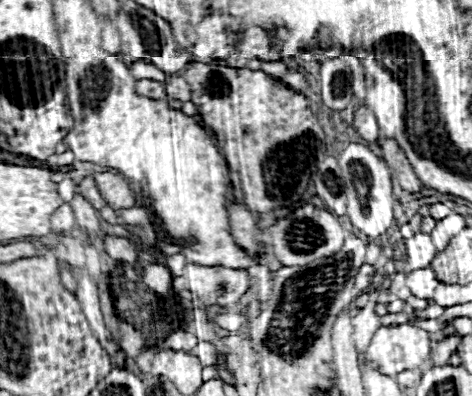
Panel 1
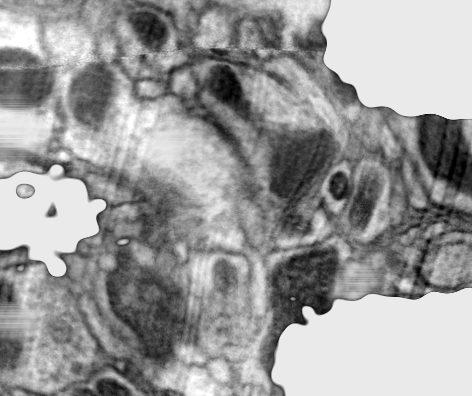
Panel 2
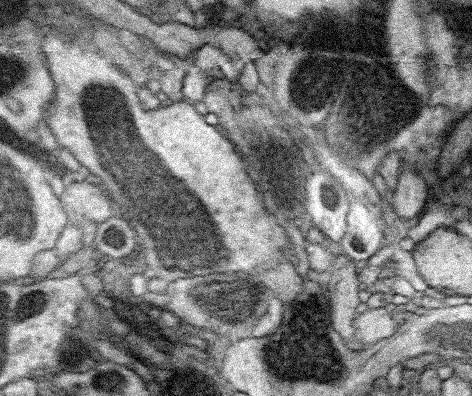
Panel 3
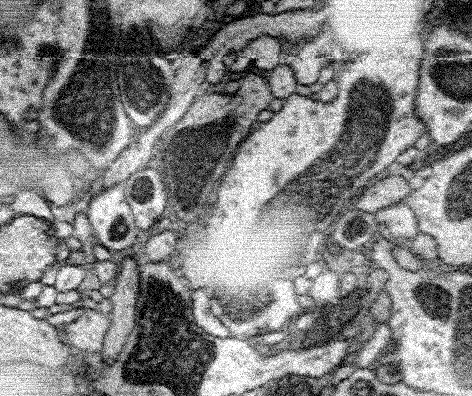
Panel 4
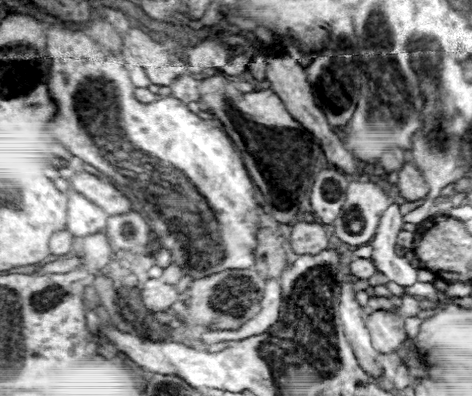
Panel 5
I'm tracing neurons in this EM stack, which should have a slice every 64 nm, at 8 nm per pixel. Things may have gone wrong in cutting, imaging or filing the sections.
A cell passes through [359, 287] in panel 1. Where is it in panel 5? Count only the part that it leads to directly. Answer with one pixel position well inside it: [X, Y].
[363, 268]

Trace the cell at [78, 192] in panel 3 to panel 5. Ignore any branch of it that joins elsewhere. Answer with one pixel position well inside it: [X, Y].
[110, 198]

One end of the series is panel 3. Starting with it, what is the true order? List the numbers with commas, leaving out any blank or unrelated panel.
3, 4, 5, 2, 1

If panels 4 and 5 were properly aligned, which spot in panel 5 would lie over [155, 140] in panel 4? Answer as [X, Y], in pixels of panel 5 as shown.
[318, 143]

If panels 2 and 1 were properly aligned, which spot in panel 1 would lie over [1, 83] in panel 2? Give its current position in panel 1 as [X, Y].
[9, 76]

